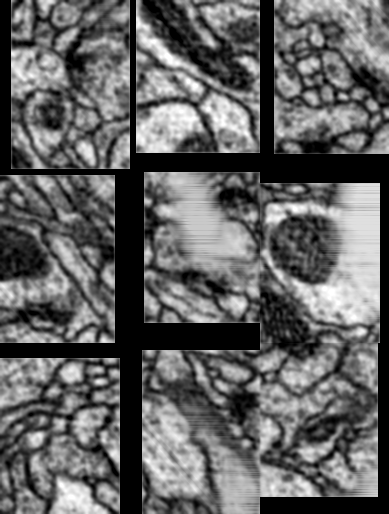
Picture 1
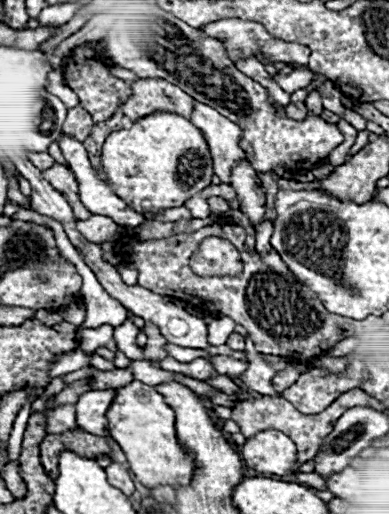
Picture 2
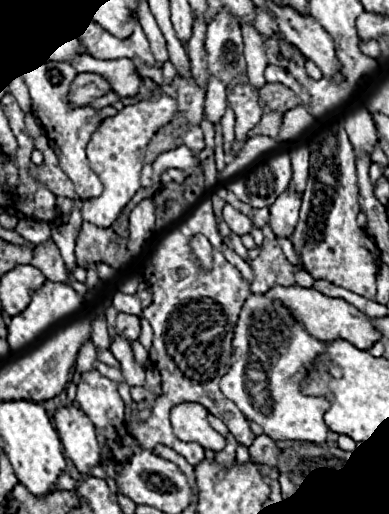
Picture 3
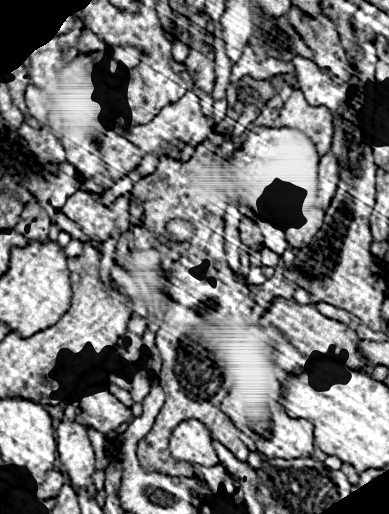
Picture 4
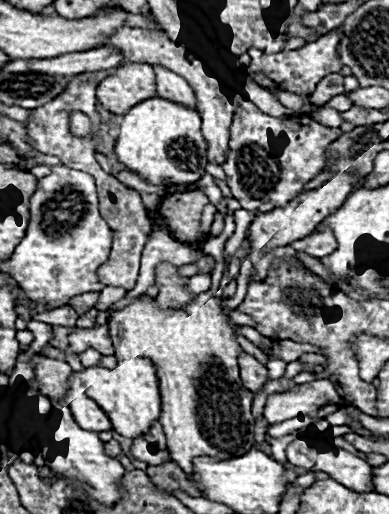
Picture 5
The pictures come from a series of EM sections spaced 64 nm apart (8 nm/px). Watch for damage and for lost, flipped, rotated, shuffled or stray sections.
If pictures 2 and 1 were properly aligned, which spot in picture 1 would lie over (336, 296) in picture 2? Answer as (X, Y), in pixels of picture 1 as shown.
(326, 308)

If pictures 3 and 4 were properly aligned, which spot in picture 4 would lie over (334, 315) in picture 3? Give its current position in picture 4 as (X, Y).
(335, 338)

